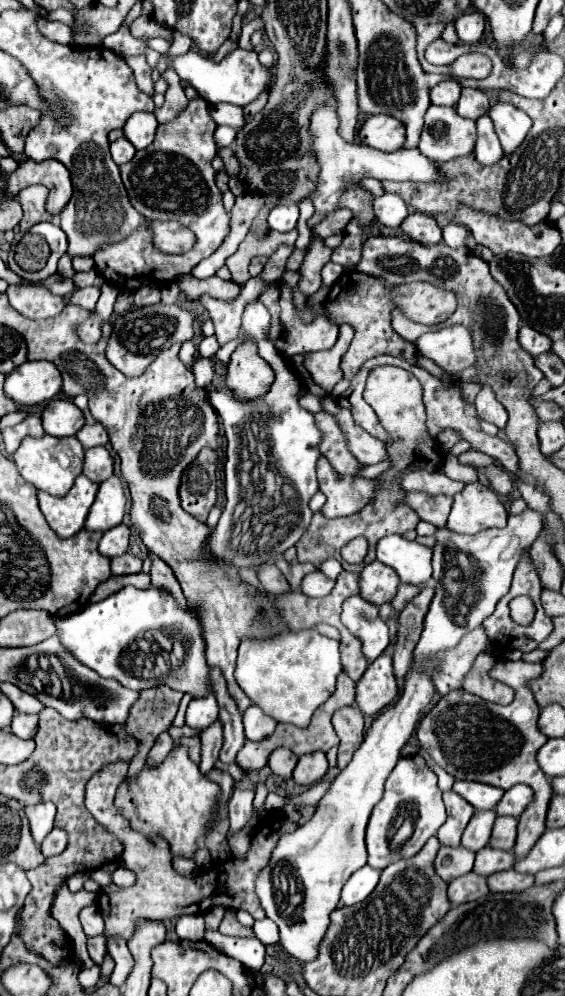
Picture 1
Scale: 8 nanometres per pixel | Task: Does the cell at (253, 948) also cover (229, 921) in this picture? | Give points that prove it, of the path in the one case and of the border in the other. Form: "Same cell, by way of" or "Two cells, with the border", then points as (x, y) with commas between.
Two cells, with the border (218, 930), (222, 934), (225, 934), (229, 937), (255, 937)

